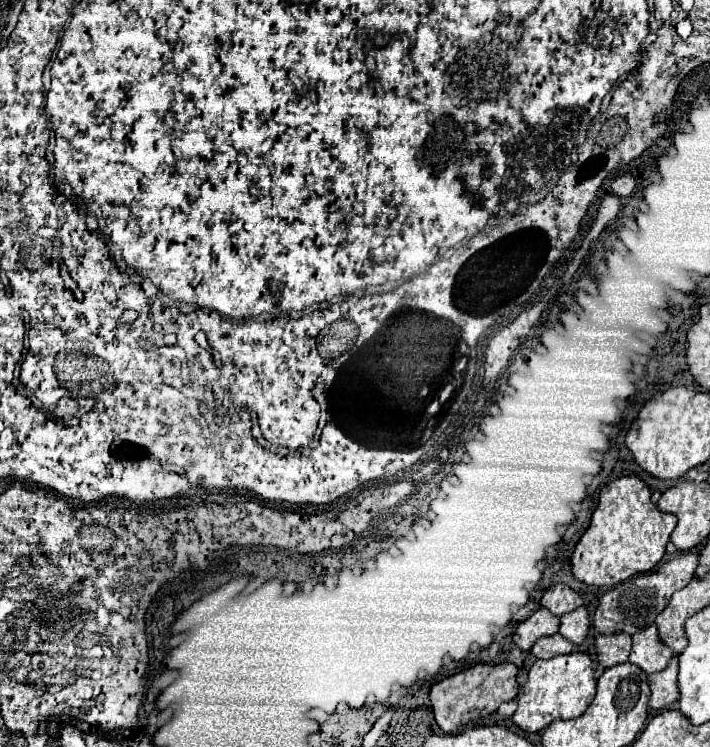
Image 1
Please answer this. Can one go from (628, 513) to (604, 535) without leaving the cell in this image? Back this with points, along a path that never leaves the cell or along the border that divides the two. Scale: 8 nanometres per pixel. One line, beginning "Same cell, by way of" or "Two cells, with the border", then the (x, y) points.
Same cell, by way of (617, 525)

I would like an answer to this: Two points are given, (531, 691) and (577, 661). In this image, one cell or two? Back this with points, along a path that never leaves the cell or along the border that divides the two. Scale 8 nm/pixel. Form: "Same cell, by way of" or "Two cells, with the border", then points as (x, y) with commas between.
Same cell, by way of (535, 685), (559, 682)

